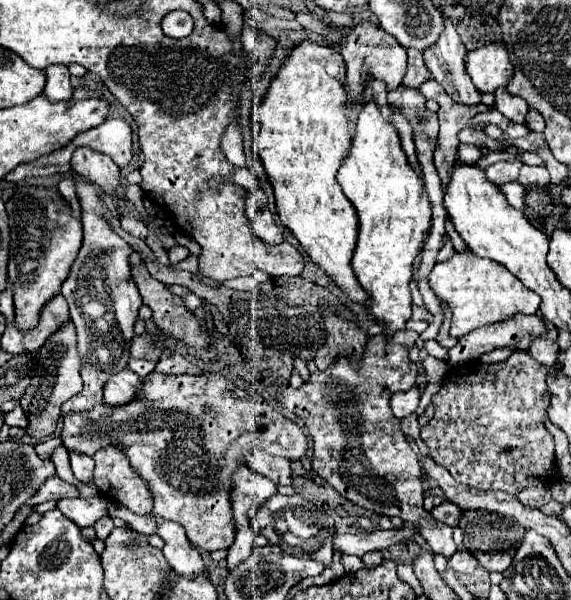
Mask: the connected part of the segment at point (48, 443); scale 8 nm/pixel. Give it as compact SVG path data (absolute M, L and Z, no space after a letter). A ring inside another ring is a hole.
M49 437L49 439L45 439L45 441L39 441L37 447L35 447L35 451L37 451L37 455L39 455L43 461L49 461L53 449L59 447L59 445L61 445L61 439L59 439L59 437Z

